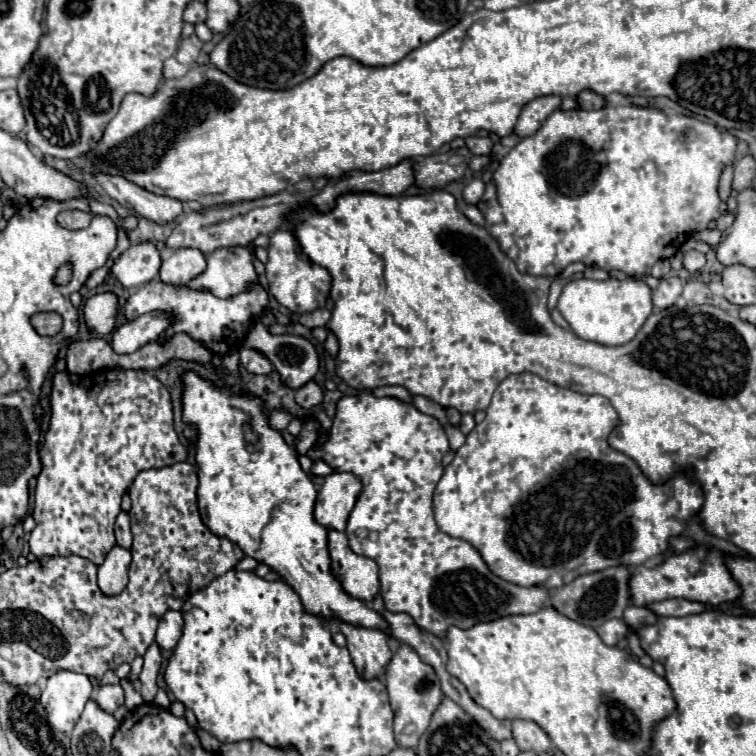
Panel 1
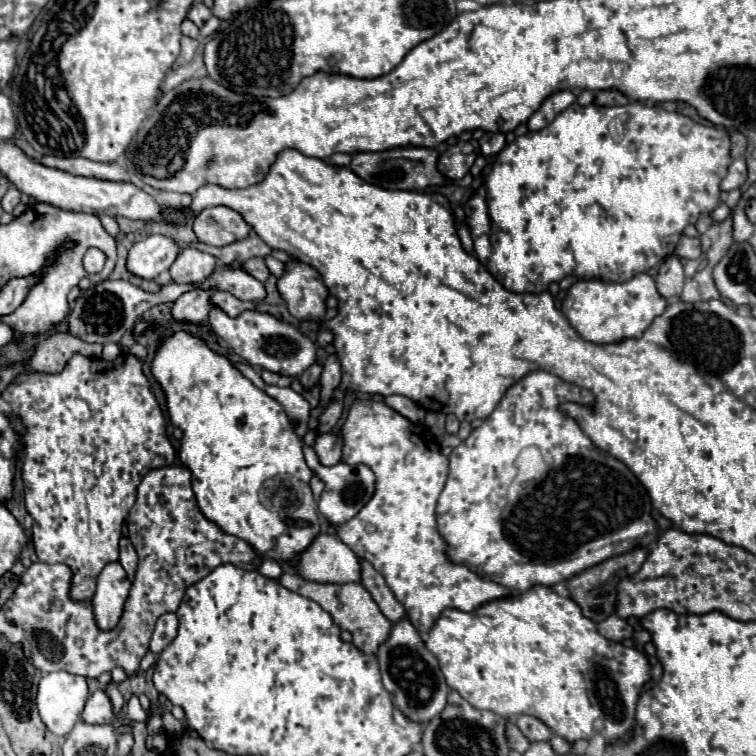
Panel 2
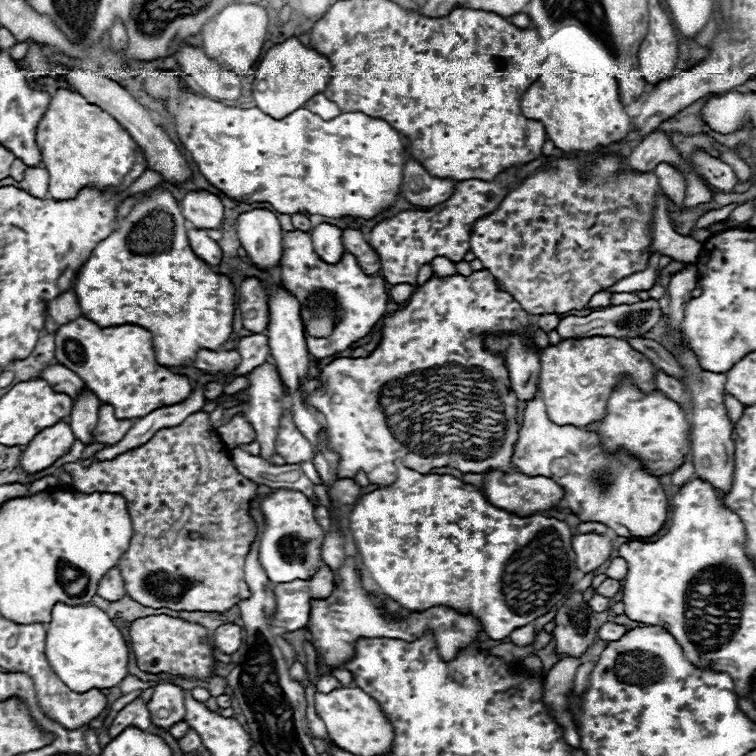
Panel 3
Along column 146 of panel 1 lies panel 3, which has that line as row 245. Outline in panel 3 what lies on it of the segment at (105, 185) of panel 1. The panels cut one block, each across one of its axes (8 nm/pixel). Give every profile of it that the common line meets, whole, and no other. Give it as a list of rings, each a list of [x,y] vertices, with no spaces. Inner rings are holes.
[[[188,230],[188,240],[194,250],[194,254],[208,262],[210,266],[218,266],[222,262],[222,250],[216,240],[212,240],[206,230]]]

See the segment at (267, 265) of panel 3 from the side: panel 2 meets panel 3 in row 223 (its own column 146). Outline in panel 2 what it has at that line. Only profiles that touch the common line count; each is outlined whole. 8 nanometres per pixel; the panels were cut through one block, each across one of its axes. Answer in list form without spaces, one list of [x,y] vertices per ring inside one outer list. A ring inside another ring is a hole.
[[[156,234],[156,236],[148,236],[148,238],[136,242],[136,244],[130,248],[130,252],[128,252],[128,270],[130,270],[132,274],[140,276],[140,278],[154,280],[154,278],[158,278],[160,272],[164,272],[164,270],[168,270],[168,268],[172,266],[172,262],[176,260],[178,254],[180,254],[180,248],[178,248],[178,244],[176,244],[172,238],[168,238],[168,236],[158,236],[158,234]]]

